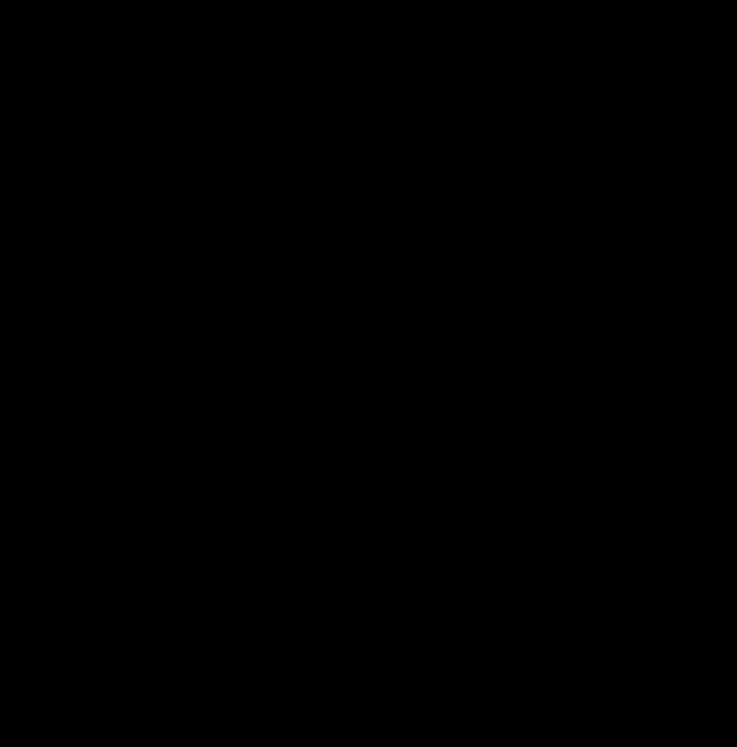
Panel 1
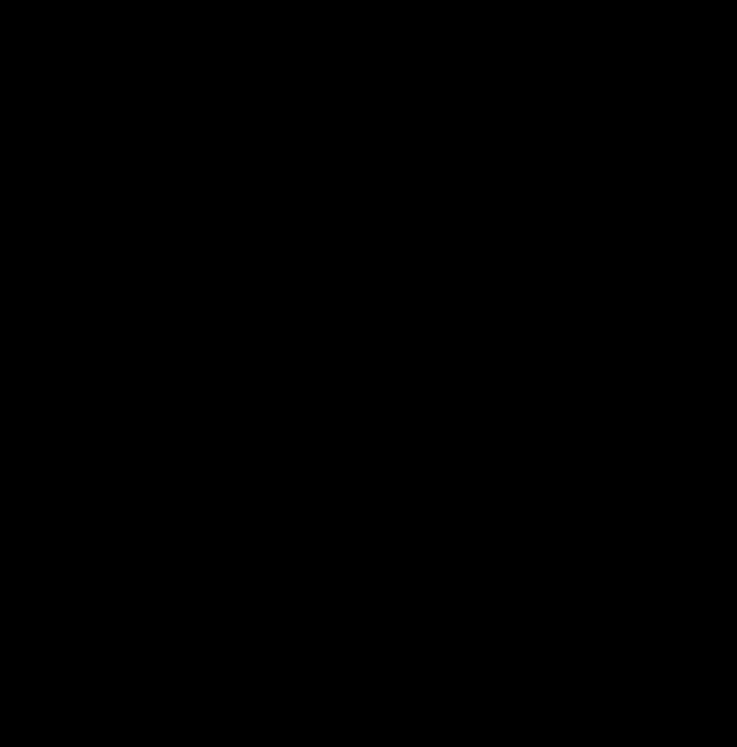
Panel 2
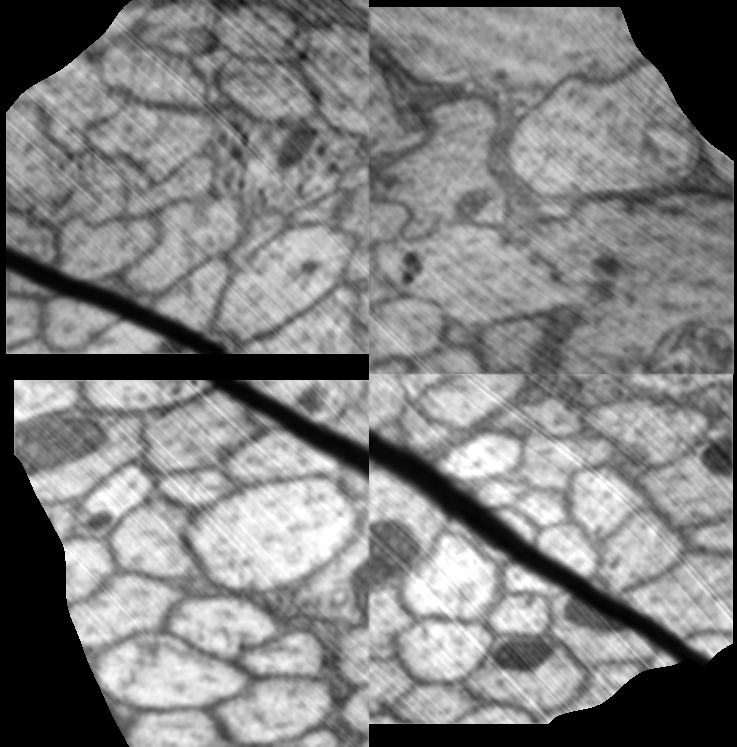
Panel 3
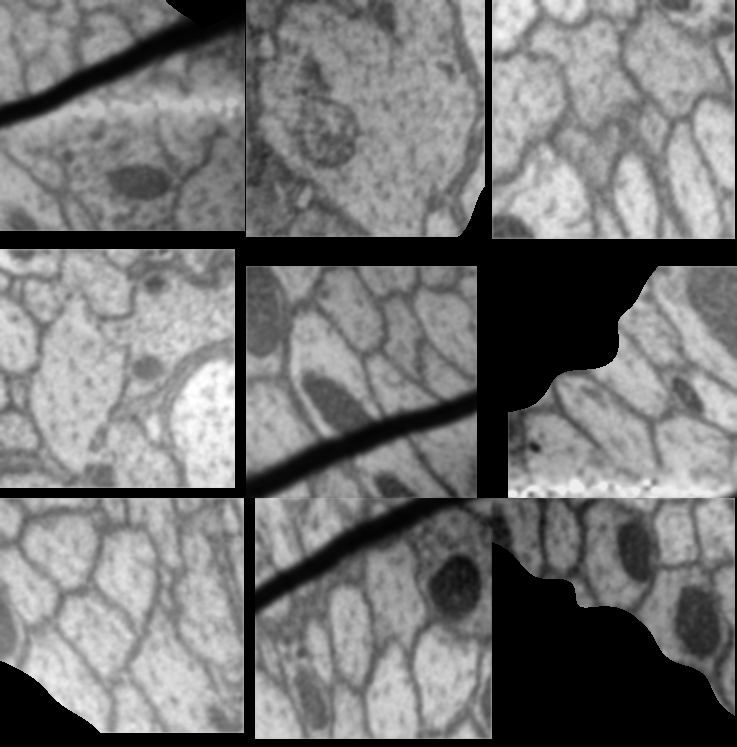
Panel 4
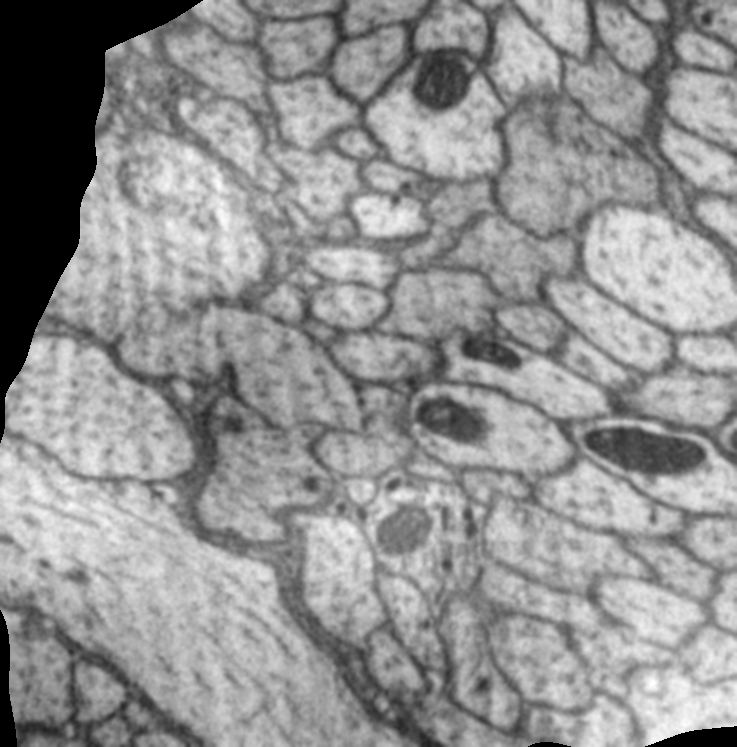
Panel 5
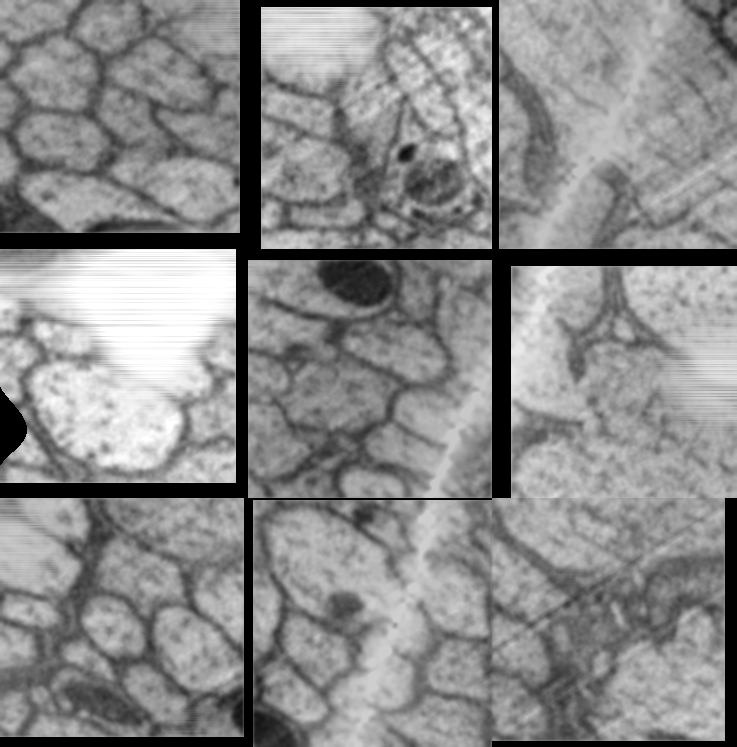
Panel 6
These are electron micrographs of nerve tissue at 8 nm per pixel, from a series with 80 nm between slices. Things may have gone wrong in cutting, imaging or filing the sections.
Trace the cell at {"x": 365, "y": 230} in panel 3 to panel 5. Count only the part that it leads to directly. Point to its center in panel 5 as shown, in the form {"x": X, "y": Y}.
{"x": 384, "y": 445}

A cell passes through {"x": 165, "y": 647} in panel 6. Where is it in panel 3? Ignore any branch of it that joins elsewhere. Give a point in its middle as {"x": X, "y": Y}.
{"x": 435, "y": 651}

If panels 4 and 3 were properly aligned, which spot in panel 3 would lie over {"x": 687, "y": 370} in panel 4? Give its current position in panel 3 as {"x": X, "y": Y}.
{"x": 61, "y": 516}

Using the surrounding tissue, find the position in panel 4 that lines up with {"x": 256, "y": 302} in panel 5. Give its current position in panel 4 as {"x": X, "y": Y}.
{"x": 30, "y": 438}

